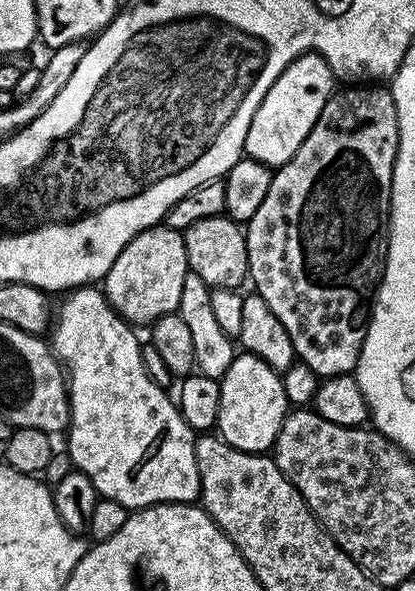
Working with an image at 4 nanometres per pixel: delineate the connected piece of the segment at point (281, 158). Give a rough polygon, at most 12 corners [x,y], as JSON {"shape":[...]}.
{"shape":[[311,52],[268,88],[245,157],[283,166],[335,90]]}

